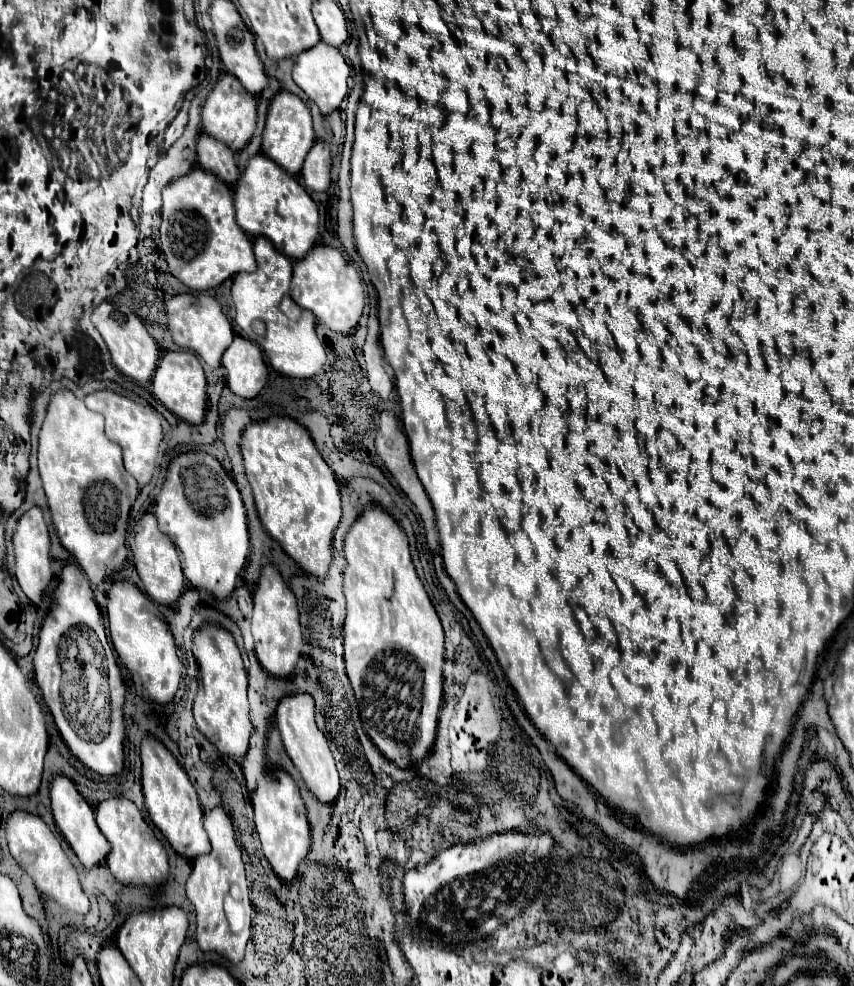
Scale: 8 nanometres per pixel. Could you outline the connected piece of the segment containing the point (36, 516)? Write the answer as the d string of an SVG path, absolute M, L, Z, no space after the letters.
M30 508L20 520L18 520L18 528L16 534L12 538L14 544L14 558L16 558L16 578L18 584L22 588L22 592L34 602L40 604L50 580L54 578L52 572L52 560L50 560L50 536L48 536L48 528L42 516L40 508Z

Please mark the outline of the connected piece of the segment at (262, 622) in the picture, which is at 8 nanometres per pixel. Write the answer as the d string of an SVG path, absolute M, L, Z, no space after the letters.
M266 566L262 570L262 578L254 590L254 614L252 614L252 636L254 636L254 652L260 666L274 678L288 678L294 672L294 666L300 658L302 650L302 630L296 630L298 624L298 606L292 590L284 584L278 570Z

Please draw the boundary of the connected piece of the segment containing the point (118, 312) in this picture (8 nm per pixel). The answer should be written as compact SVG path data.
M102 302L92 314L92 322L96 324L96 328L102 334L104 342L108 344L108 350L110 350L114 366L124 376L136 380L138 384L146 384L152 378L154 370L156 370L156 362L160 358L160 348L150 338L150 334L146 332L142 320L126 306L116 306L112 302Z

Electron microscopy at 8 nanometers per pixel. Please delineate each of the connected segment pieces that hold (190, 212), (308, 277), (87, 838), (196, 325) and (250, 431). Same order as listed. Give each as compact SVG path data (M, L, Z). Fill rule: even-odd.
M202 168L192 170L186 174L186 178L178 178L162 190L162 226L160 226L160 240L162 240L162 252L166 254L166 262L170 268L170 274L174 274L182 284L186 284L190 290L208 290L220 286L224 280L240 274L250 272L256 266L256 258L252 252L250 238L238 228L236 224L236 212L232 202L232 188L226 186L222 180L214 178L214 174L204 172Z
M316 246L306 258L294 262L290 296L300 308L310 310L318 322L340 334L350 334L364 312L364 284L360 274L354 266L348 266L340 250L330 246Z
M56 776L52 782L52 788L50 788L50 800L52 800L52 812L54 812L56 826L60 828L62 836L66 838L70 848L76 852L76 856L84 864L84 868L102 864L102 858L106 860L106 856L110 854L110 842L106 842L106 838L102 838L102 832L98 830L98 824L94 820L92 806L76 790L76 784L72 780L68 780L66 776ZM102 850L104 850L104 856L102 856Z
M178 294L168 302L168 306L166 306L168 330L172 334L172 340L180 348L194 352L210 368L218 368L222 364L222 354L224 354L226 346L230 346L234 340L234 330L232 330L232 324L228 322L228 318L224 316L220 304L213 296L203 294L199 298L198 301L194 294Z
M286 416L252 422L242 434L242 458L266 532L308 576L324 580L332 562L332 536L342 516L340 484L322 462L308 430Z

